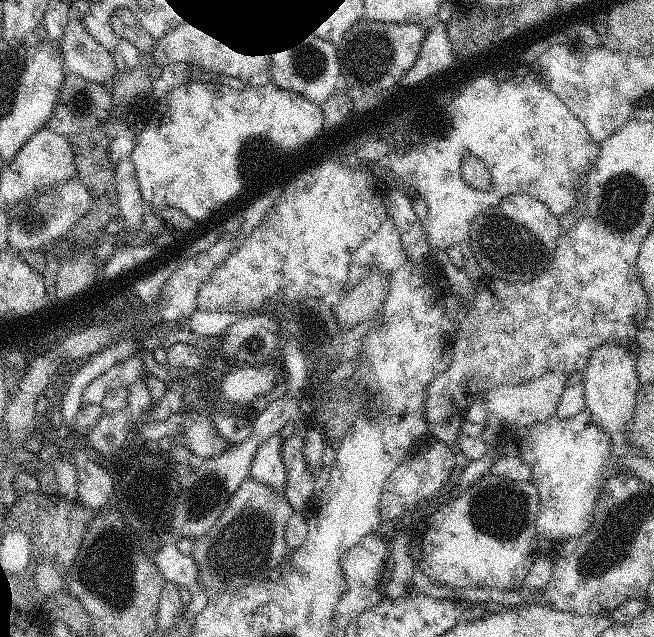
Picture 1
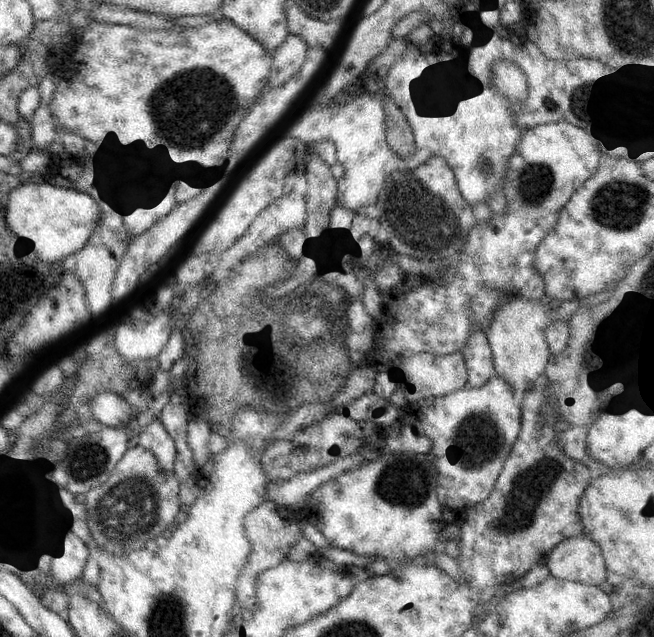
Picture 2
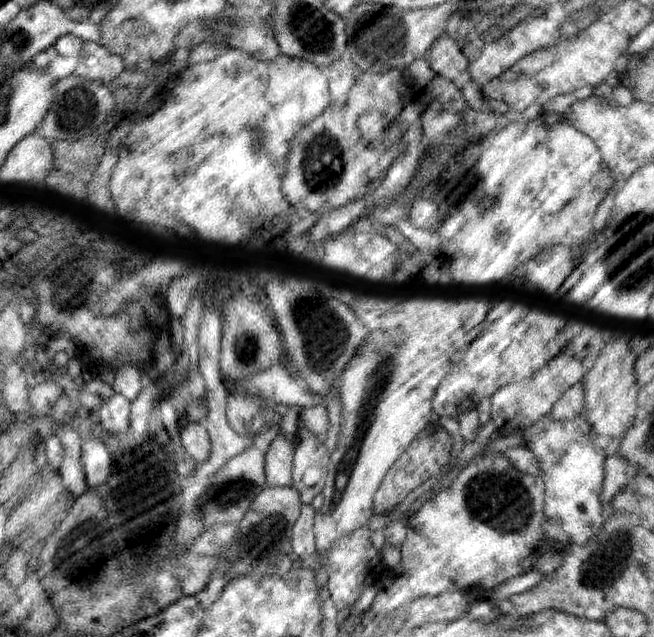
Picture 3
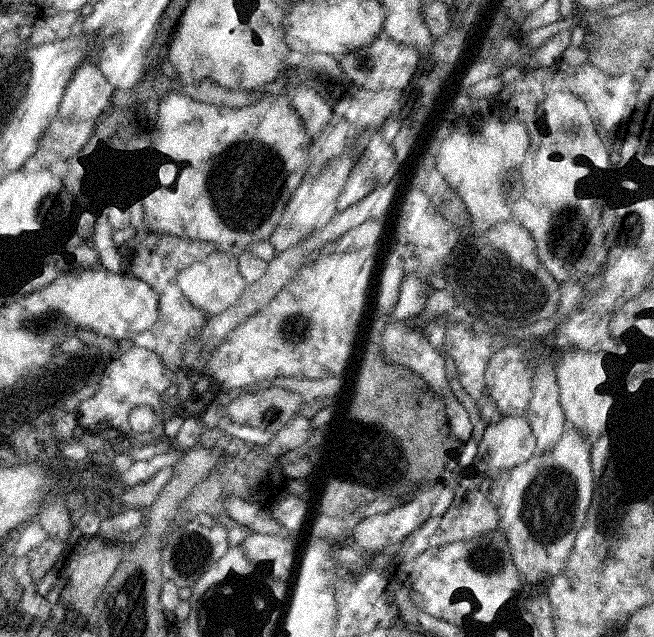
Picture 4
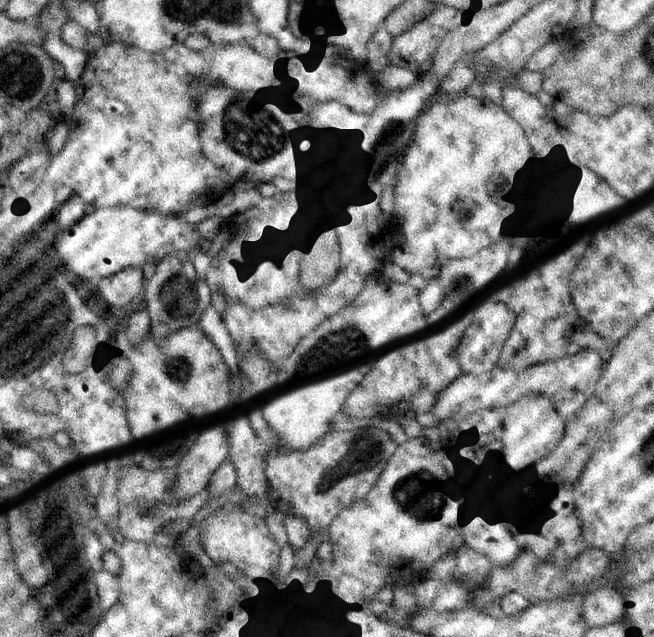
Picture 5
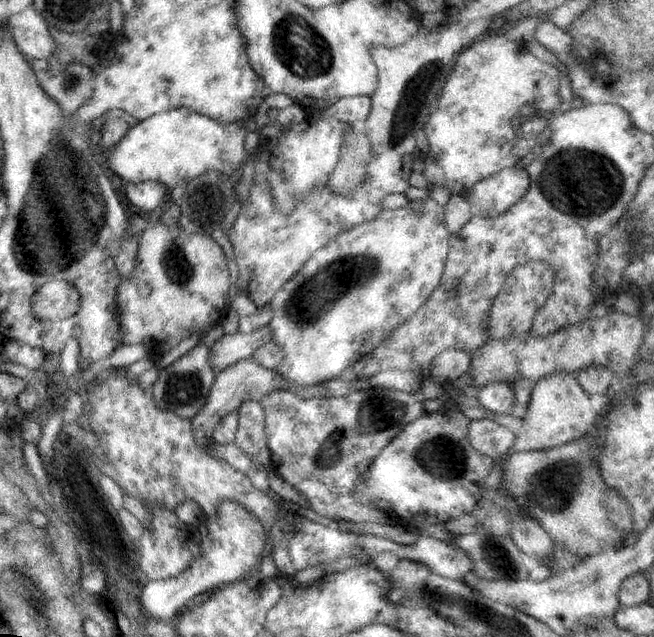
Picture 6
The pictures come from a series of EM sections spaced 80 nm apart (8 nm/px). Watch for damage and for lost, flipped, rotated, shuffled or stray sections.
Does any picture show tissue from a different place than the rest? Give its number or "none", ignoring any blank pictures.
none

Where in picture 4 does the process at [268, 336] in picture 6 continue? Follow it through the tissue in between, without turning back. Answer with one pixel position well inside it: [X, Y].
[270, 552]

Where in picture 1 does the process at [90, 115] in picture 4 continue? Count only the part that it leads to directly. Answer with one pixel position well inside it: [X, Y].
[82, 57]

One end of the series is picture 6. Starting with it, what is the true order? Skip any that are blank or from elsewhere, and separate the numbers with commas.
6, 5, 3, 1, 2, 4

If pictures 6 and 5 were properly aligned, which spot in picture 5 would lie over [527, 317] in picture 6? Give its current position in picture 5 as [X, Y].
[497, 355]

